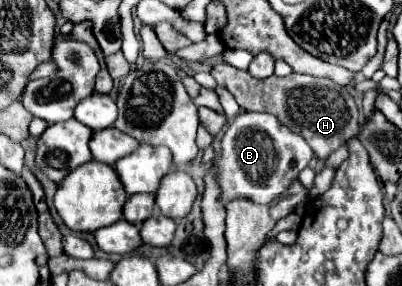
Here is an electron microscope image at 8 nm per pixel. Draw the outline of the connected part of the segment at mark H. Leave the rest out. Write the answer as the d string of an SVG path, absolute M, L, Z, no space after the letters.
M222 62L212 66L210 74L216 78L220 86L226 86L234 94L240 108L248 112L276 114L288 128L302 134L320 160L326 160L334 150L338 150L344 142L358 136L360 132L358 108L352 94L348 92L348 88L342 88L328 78L292 72L288 76L274 74L264 80L257 80L248 70L240 70Z

